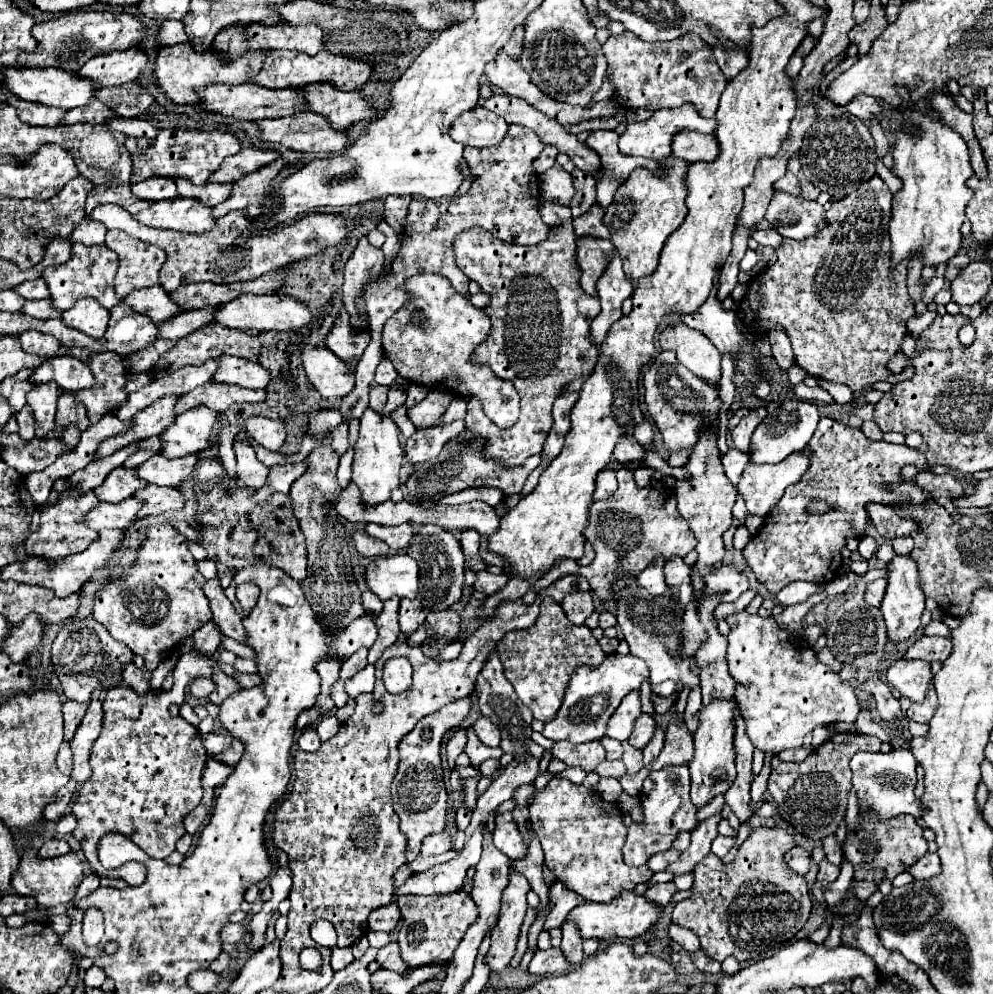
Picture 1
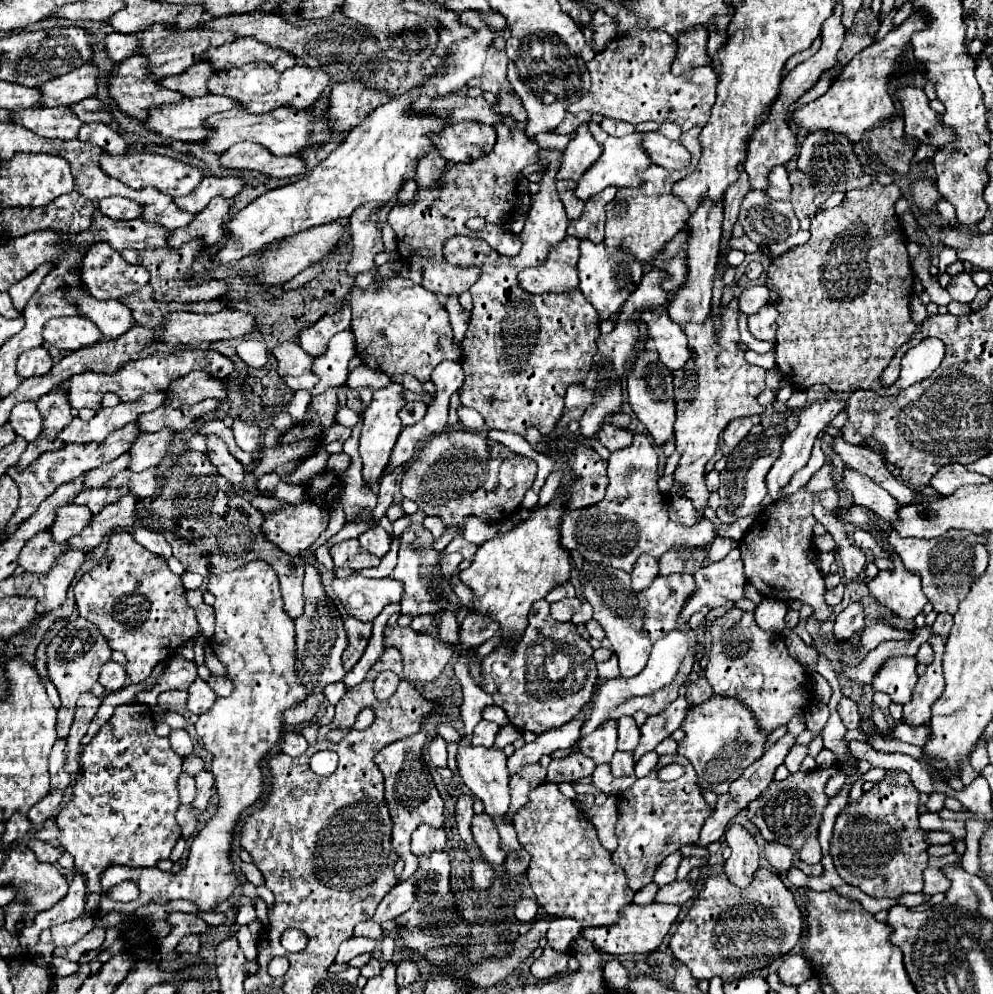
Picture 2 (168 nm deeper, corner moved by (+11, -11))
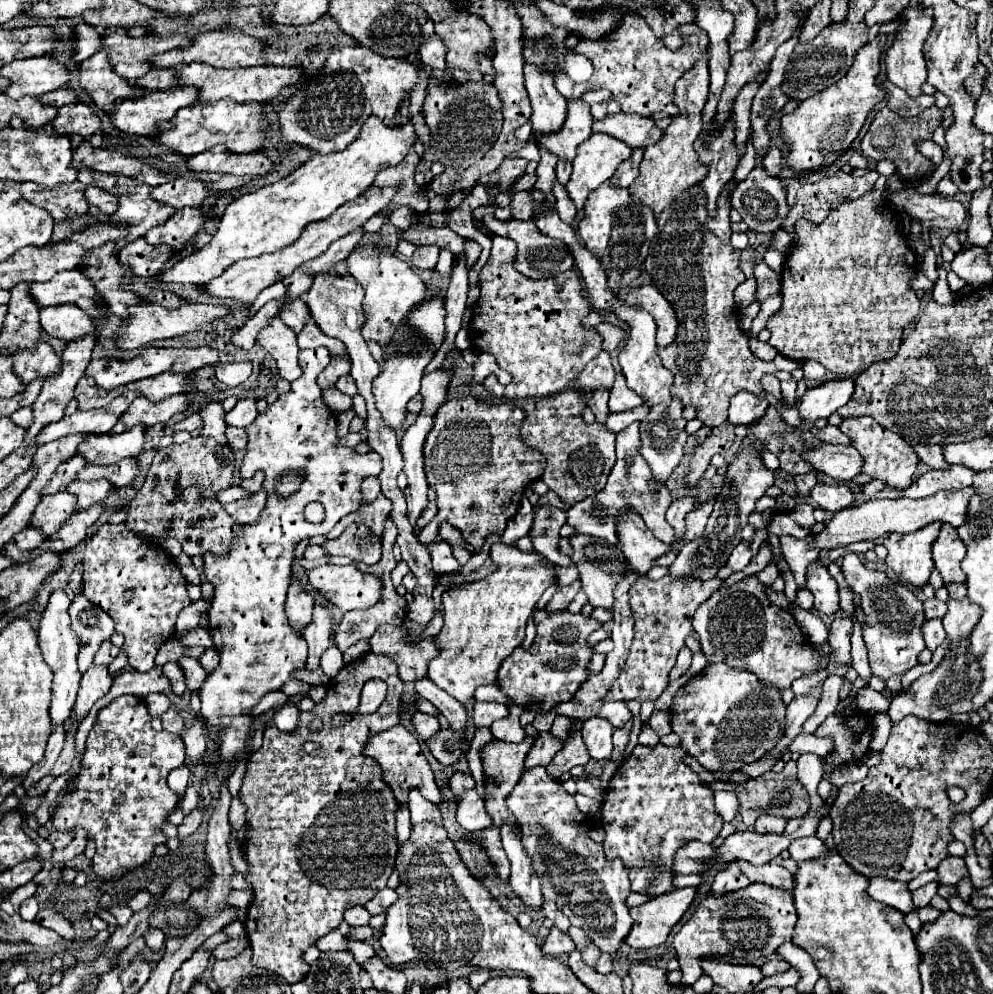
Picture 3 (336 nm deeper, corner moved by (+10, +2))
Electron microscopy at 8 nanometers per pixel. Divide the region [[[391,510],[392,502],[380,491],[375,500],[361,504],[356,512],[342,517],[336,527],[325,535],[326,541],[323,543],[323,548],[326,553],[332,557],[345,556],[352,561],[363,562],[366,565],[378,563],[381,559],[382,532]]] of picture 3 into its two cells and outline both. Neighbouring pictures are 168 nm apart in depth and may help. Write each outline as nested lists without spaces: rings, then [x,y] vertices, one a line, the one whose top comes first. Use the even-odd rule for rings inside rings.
[[[380,491],[380,494],[378,494],[375,500],[361,504],[356,512],[342,517],[338,524],[336,524],[336,527],[328,535],[325,535],[325,539],[336,539],[340,537],[344,530],[352,525],[352,523],[365,524],[376,536],[382,537],[384,524],[391,510],[392,502]]]
[[[352,523],[336,539],[327,539],[323,543],[330,556],[345,556],[352,561],[364,564],[376,564],[381,559],[382,540],[365,524]]]

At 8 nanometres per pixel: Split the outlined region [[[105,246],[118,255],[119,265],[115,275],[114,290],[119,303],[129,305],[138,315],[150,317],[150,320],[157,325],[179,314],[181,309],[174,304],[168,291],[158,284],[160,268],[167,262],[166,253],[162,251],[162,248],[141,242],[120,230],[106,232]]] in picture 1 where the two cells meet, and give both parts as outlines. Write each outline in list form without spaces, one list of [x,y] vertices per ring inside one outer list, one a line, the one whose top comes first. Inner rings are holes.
[[[120,230],[106,232],[105,246],[118,255],[119,265],[114,281],[117,298],[159,285],[160,268],[167,262],[162,248],[141,242]]]
[[[162,285],[132,291],[124,298],[120,298],[119,303],[129,305],[138,315],[150,317],[157,325],[164,320],[173,319],[173,316],[181,311]]]

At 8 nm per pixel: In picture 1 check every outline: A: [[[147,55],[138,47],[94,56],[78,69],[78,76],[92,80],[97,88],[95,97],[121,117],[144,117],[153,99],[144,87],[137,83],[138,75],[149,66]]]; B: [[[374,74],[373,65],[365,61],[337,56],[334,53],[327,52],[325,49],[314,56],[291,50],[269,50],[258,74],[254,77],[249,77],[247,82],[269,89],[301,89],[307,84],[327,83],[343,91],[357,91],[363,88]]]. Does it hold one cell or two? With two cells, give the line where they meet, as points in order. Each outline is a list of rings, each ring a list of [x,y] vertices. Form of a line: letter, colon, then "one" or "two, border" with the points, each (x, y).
A: two, border (136, 81), (131, 80), (118, 85), (103, 86), (97, 89)
B: one

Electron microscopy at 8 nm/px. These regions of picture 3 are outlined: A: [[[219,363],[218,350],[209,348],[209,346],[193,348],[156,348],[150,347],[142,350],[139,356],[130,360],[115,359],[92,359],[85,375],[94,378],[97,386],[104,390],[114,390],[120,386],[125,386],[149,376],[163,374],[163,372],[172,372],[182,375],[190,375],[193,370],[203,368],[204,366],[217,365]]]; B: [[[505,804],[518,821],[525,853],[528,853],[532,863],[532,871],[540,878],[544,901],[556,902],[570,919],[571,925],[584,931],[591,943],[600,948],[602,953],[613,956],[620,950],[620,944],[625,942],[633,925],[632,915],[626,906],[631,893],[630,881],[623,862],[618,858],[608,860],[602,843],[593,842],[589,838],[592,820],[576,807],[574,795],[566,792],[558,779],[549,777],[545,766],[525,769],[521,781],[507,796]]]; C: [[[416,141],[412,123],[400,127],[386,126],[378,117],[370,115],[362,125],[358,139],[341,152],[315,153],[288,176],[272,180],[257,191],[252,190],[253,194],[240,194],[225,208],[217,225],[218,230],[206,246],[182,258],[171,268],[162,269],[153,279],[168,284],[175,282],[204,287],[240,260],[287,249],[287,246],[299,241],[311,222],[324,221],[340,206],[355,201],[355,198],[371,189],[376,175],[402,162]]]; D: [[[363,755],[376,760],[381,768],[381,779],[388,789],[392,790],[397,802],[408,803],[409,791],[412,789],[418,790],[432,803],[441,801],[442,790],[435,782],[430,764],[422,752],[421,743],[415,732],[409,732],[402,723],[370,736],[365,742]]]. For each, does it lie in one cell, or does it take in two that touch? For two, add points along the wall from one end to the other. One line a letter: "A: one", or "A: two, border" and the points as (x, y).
A: one
B: one
C: one
D: one

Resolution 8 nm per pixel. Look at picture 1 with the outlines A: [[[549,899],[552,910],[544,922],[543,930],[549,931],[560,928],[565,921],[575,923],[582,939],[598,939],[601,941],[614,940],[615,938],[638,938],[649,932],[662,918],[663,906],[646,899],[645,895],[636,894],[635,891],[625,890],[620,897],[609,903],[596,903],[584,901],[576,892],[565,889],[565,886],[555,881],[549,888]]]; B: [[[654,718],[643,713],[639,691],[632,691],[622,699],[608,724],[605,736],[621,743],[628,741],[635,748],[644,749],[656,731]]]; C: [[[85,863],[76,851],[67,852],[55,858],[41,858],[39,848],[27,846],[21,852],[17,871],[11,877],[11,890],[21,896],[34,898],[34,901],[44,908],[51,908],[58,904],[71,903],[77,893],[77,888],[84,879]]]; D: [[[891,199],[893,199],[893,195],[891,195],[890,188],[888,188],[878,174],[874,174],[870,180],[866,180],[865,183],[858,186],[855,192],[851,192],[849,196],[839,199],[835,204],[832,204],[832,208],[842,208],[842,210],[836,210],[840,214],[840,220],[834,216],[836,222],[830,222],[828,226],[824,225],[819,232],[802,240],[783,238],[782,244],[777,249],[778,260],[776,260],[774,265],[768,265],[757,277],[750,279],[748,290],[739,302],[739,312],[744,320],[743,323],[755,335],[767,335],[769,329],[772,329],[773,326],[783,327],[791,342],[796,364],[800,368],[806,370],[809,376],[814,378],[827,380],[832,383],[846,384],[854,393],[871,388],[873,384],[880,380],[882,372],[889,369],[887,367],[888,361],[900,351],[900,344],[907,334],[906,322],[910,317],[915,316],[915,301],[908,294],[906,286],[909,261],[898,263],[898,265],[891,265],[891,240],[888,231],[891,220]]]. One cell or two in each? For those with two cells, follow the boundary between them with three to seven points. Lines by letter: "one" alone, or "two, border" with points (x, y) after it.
A: two, border (585, 901), (576, 905), (567, 914), (566, 920)
B: two, border (643, 713), (633, 722), (633, 728), (628, 740)
C: one
D: one

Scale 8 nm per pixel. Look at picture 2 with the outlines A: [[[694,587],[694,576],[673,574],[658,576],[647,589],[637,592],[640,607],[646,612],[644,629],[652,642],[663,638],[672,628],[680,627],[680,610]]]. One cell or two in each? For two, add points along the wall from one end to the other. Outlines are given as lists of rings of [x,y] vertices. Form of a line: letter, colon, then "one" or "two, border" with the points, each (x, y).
A: one

